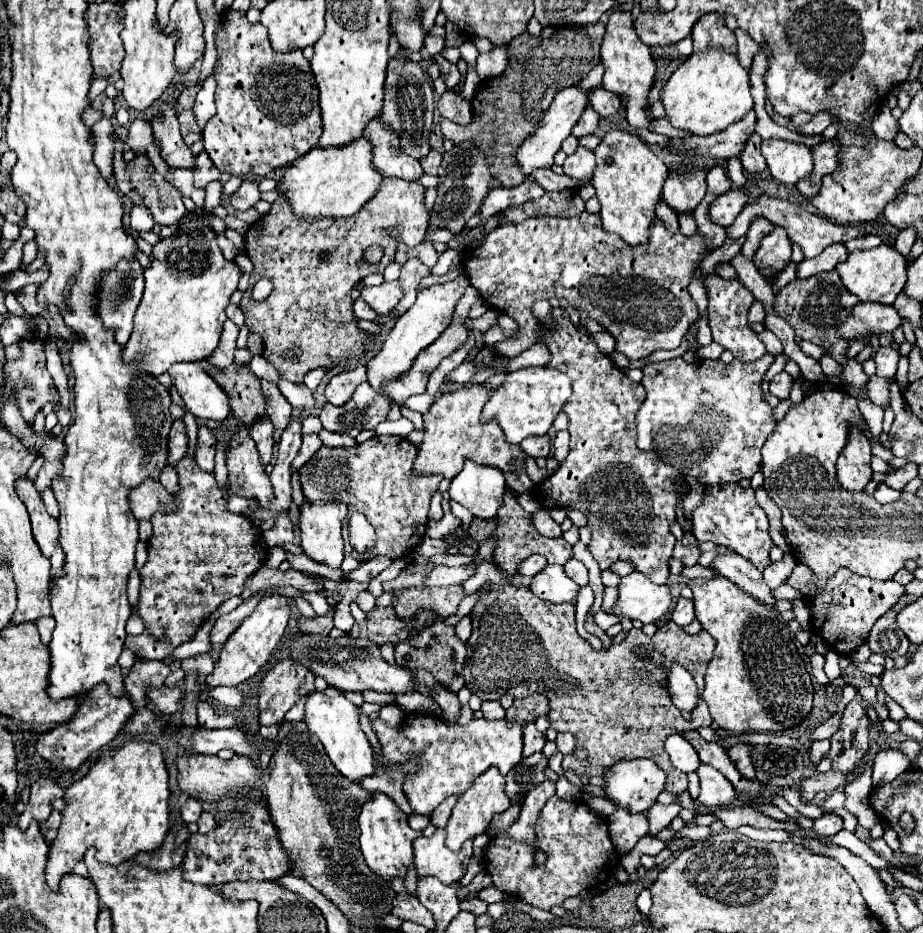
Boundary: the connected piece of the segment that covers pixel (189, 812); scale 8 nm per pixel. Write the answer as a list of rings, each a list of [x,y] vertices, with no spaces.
[[[186,799],[184,805],[180,807],[180,815],[182,815],[182,819],[184,819],[186,823],[198,821],[200,813],[202,813],[202,803],[196,801],[196,799]]]

